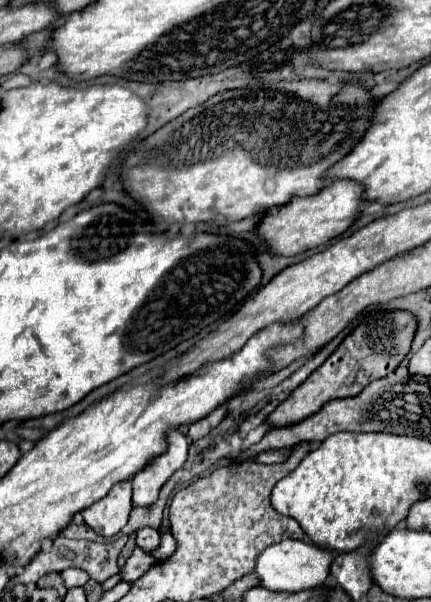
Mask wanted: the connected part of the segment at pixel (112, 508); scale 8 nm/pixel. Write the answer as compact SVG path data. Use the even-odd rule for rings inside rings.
M131 479L117 483L103 499L83 509L81 515L95 533L103 537L117 535L131 513Z

